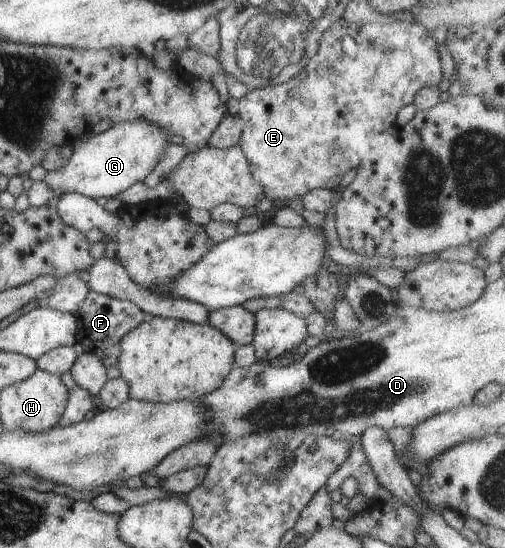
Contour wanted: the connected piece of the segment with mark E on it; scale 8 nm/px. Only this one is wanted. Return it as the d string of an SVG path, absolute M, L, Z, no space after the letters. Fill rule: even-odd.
M342 18L326 28L318 44L318 52L296 76L280 84L250 89L238 101L237 115L243 127L237 146L250 164L252 178L262 186L263 196L272 202L291 201L316 188L332 191L344 172L362 162L374 136L395 124L396 112L412 104L420 88L442 80L437 43L431 32L419 24L396 19L386 20L386 24L348 23ZM342 36L354 40L354 56L342 51Z

